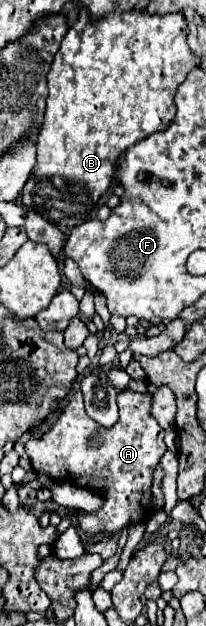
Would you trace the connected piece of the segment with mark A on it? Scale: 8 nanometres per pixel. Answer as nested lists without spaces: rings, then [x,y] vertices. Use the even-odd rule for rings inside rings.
[[[122,390],[118,394],[120,418],[116,426],[104,430],[88,418],[82,394],[76,392],[62,408],[50,430],[26,442],[26,452],[34,472],[48,474],[54,482],[70,482],[78,488],[88,488],[102,494],[104,504],[96,512],[74,514],[78,518],[78,528],[88,536],[96,536],[100,532],[114,536],[126,526],[148,522],[148,518],[154,514],[152,472],[158,460],[164,456],[166,444],[164,430],[150,416],[150,402],[152,394]],[[92,438],[98,438],[100,446],[90,446]]]

